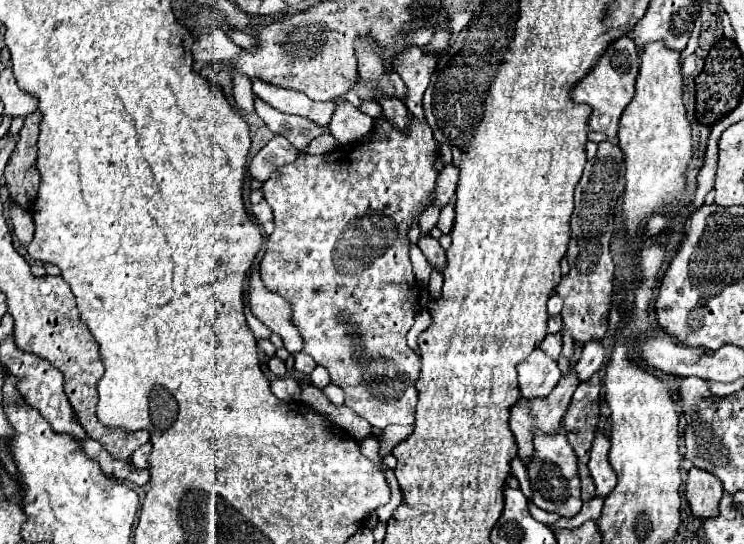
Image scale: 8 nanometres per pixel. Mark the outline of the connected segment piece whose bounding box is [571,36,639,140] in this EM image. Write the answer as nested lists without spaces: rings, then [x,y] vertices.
[[[623,36],[623,38],[617,38],[615,42],[611,42],[611,46],[607,46],[603,56],[599,58],[599,64],[595,64],[571,88],[571,98],[575,102],[583,102],[583,104],[591,106],[591,116],[589,116],[589,128],[591,130],[607,134],[609,140],[613,140],[617,136],[619,116],[635,94],[637,72],[639,72],[639,54],[633,48],[633,40],[629,36]]]

